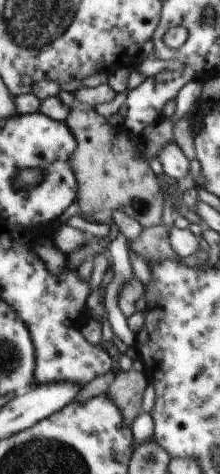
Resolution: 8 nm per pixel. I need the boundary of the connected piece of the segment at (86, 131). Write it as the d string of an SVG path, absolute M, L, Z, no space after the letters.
M80 101L70 103L64 122L76 138L76 148L72 153L71 165L79 186L77 202L80 215L88 219L95 219L118 209L131 219L135 219L142 229L158 226L161 221L161 211L163 211L163 195L158 185L157 175L153 174L148 161L134 144L135 137L127 132L119 132L118 127L111 126L107 119L95 112L94 107Z

